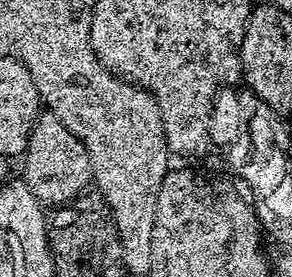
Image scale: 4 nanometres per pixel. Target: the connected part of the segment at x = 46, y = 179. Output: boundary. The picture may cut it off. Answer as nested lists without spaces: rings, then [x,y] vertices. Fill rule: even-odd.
[[[51,114],[39,117],[34,135],[28,142],[28,150],[23,153],[23,183],[36,195],[41,205],[55,210],[61,206],[71,205],[80,196],[84,187],[93,183],[90,158],[86,154],[86,146],[62,122]]]

